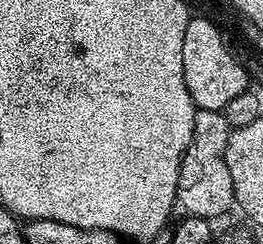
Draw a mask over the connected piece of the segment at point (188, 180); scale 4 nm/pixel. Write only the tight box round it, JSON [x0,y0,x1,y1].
[177,109,234,220]

